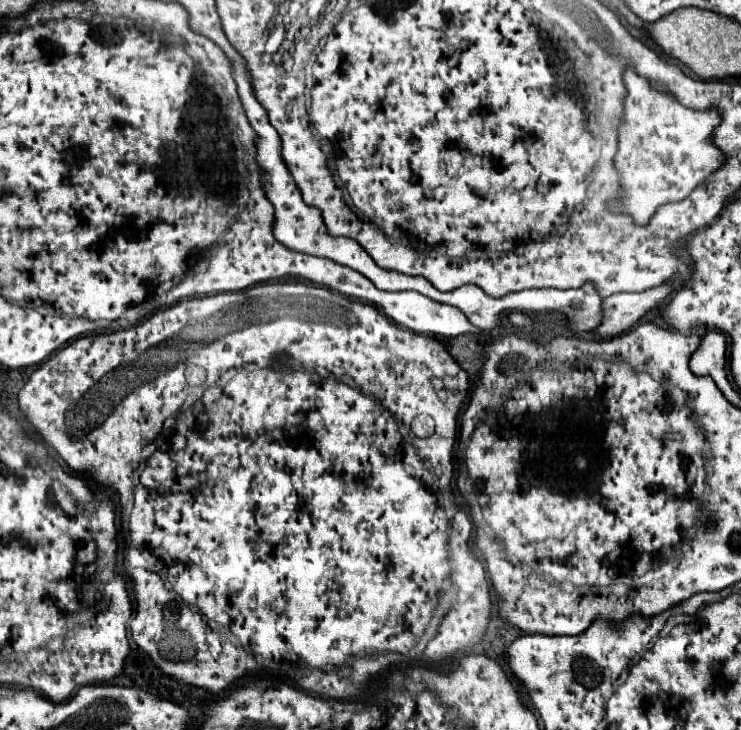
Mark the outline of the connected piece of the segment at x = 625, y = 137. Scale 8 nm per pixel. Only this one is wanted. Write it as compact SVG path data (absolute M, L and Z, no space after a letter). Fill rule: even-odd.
M633 67L623 71L627 97L623 101L623 123L619 125L619 151L615 167L621 175L619 197L609 201L609 211L633 217L637 225L649 223L657 207L685 199L713 171L725 163L725 153L713 143L713 129L721 123L717 109L693 111L653 89L647 77L637 75ZM675 113L675 115L673 115Z

